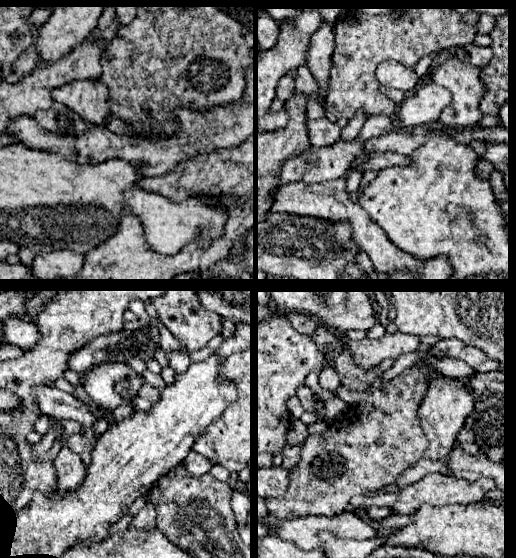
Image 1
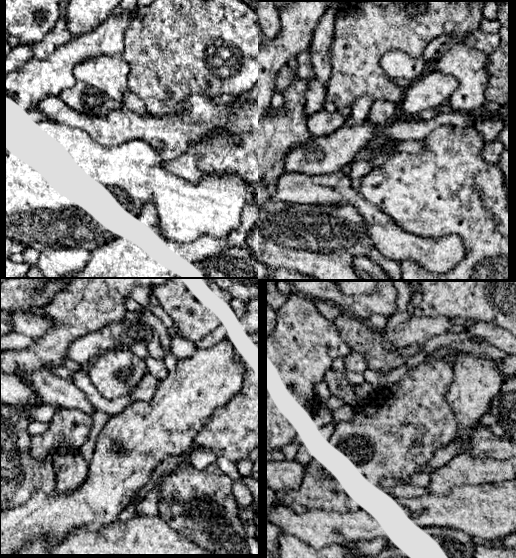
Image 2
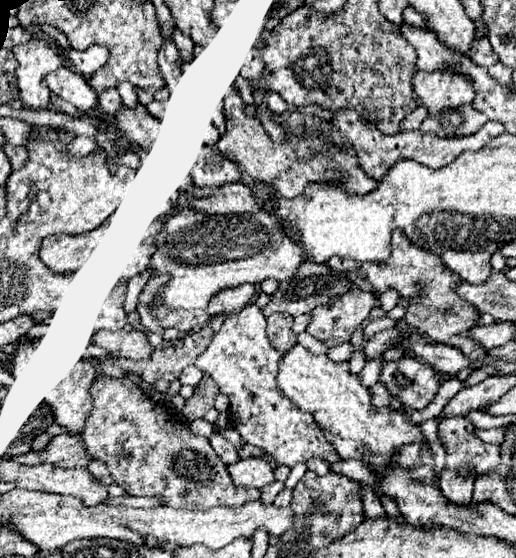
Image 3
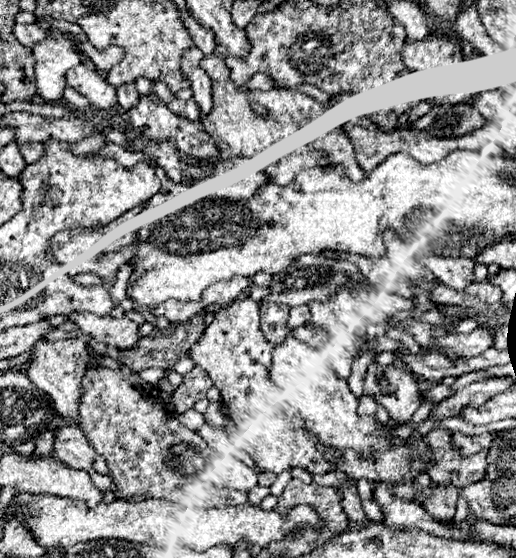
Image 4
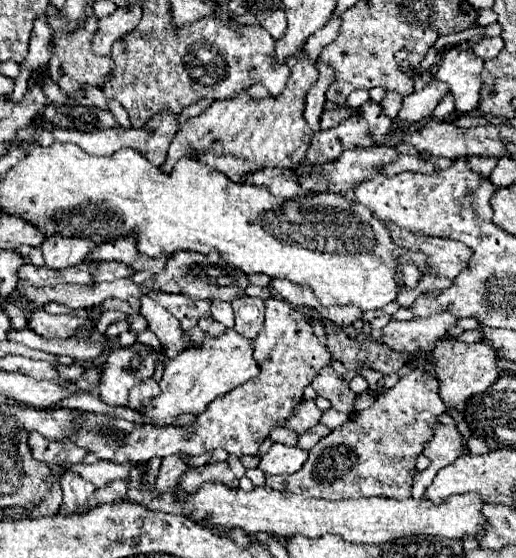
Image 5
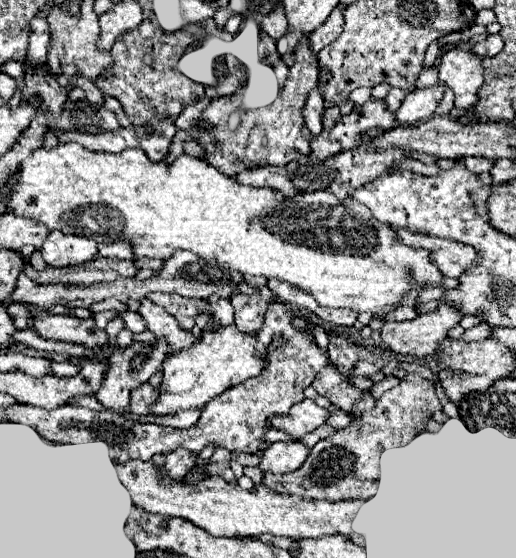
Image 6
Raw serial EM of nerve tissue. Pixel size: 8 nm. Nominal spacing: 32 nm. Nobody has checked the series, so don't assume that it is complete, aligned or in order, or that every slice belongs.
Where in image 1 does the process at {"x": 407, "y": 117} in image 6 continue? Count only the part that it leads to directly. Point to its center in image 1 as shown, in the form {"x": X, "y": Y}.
{"x": 423, "y": 108}

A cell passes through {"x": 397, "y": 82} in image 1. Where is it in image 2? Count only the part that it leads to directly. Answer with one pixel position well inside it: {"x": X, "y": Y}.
{"x": 395, "y": 64}

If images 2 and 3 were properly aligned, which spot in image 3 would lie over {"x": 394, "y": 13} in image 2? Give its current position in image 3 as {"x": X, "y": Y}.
{"x": 98, "y": 5}

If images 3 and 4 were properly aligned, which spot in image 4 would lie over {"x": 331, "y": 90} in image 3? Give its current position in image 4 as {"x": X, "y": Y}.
{"x": 325, "y": 73}

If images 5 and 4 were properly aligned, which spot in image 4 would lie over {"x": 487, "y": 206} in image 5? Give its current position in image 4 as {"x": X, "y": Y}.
{"x": 30, "y": 195}

